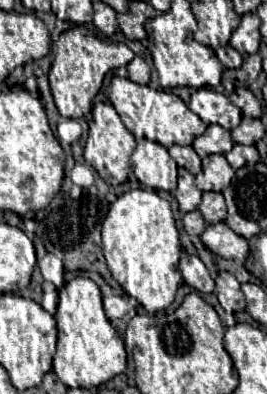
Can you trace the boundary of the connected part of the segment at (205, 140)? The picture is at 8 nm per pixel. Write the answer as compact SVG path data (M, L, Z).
M209 125L203 135L199 135L193 141L193 149L197 151L199 157L209 157L213 153L229 153L233 147L231 133L227 129L221 129L219 125Z

